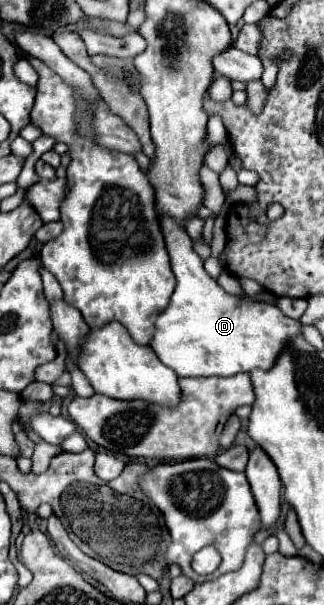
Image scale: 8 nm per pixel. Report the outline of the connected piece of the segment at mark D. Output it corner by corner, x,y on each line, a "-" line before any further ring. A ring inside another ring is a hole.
162,214
160,226
162,226
162,234
164,234
166,248
170,254
172,272
174,272
178,284
170,298
170,304
156,320
156,334
154,334
154,340
150,342
156,356
168,368
172,368
178,376
234,376
240,372
250,372
254,368
270,370
274,366
274,362
278,362
278,354
282,354
282,350
286,348
290,338
302,336
302,324
298,320
292,320
286,314
282,314
280,308
274,304
226,294
218,286
218,282
212,280
204,272
204,266
202,266
204,262
194,252
192,240
186,234
184,226
178,224
168,214

